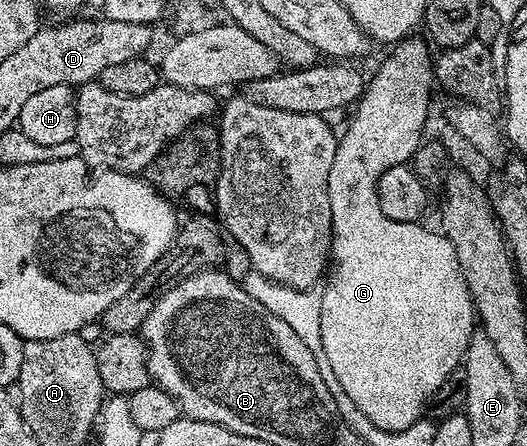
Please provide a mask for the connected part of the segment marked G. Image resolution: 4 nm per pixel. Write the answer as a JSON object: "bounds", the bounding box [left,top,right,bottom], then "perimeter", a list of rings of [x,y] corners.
{"bounds":[321,36,477,430],"perimeter":[[[408,36],[401,42],[390,47],[391,55],[379,66],[375,75],[370,75],[363,94],[354,107],[351,119],[347,122],[343,134],[338,135],[333,156],[333,168],[329,168],[329,212],[331,213],[331,256],[329,259],[329,273],[325,278],[325,285],[321,290],[321,348],[325,348],[325,360],[329,360],[329,368],[333,368],[333,376],[341,383],[341,388],[377,424],[377,428],[385,430],[404,430],[409,428],[420,418],[424,417],[427,401],[445,384],[454,370],[460,369],[464,354],[469,348],[469,340],[477,332],[477,315],[475,306],[471,303],[471,293],[465,284],[465,276],[461,272],[461,264],[457,264],[457,252],[447,235],[438,229],[426,230],[419,222],[402,222],[389,220],[385,212],[381,212],[381,204],[377,200],[377,184],[381,176],[389,168],[410,163],[414,159],[415,151],[421,145],[424,137],[423,125],[427,122],[427,113],[431,110],[431,86],[436,85],[433,69],[433,54],[427,51],[428,43],[422,37]]]}

